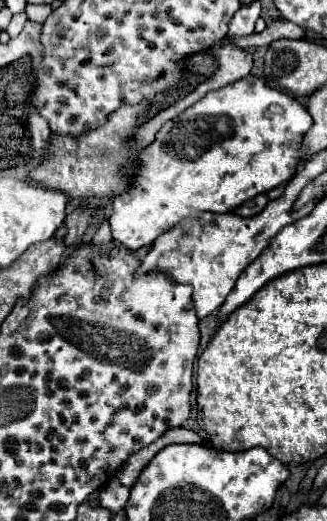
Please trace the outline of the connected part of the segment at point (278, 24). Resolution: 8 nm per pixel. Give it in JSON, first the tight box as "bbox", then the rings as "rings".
{"bbox":[233,21,305,49],"rings":[[[271,21],[265,31],[261,33],[253,33],[247,37],[233,38],[233,43],[243,47],[243,49],[249,49],[249,47],[259,47],[259,45],[269,45],[271,41],[275,39],[301,39],[305,35],[305,31],[291,23],[291,21]]]}

